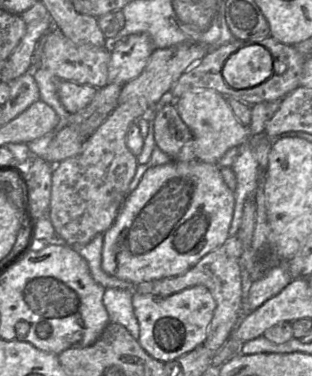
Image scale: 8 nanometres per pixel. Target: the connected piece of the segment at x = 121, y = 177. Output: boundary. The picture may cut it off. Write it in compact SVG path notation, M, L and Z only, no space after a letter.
M143 97L132 98L129 101L118 105L112 113L104 120L104 122L98 127L98 129L84 142L84 148L77 155L65 159L53 167L52 175L52 189L51 189L51 200L49 207L49 219L54 227L54 230L59 238L64 240L68 246L81 246L86 245L93 240L93 238L98 234L104 234L114 223L118 212L123 205L126 197L129 194L129 185L135 175L136 169L138 167L137 157L132 154L126 144L127 132L132 123L137 122L141 117L143 117L148 110L150 105L147 100Z

